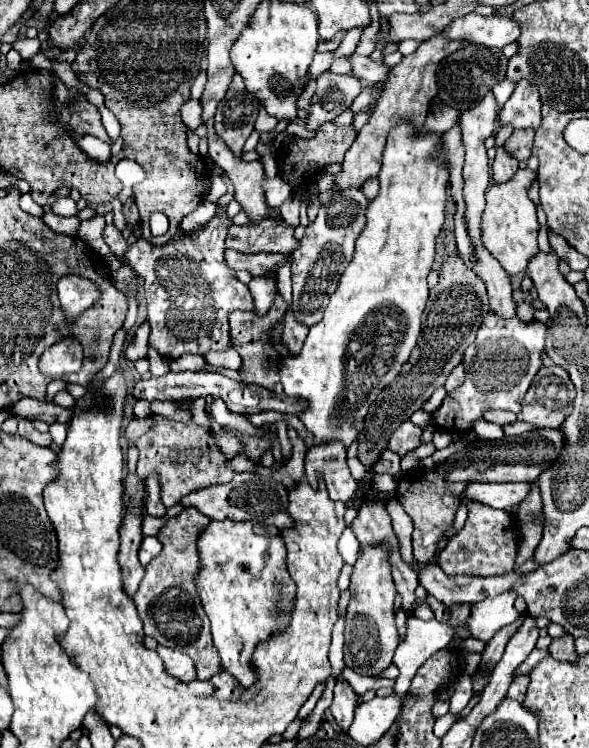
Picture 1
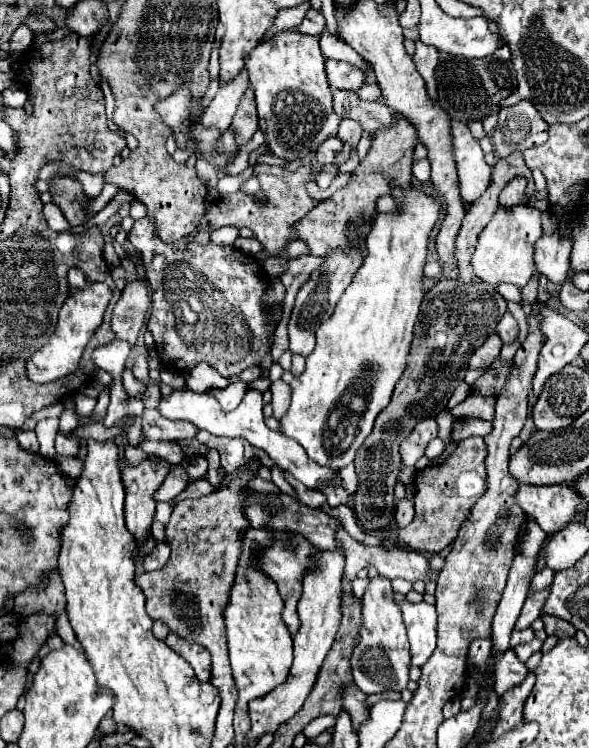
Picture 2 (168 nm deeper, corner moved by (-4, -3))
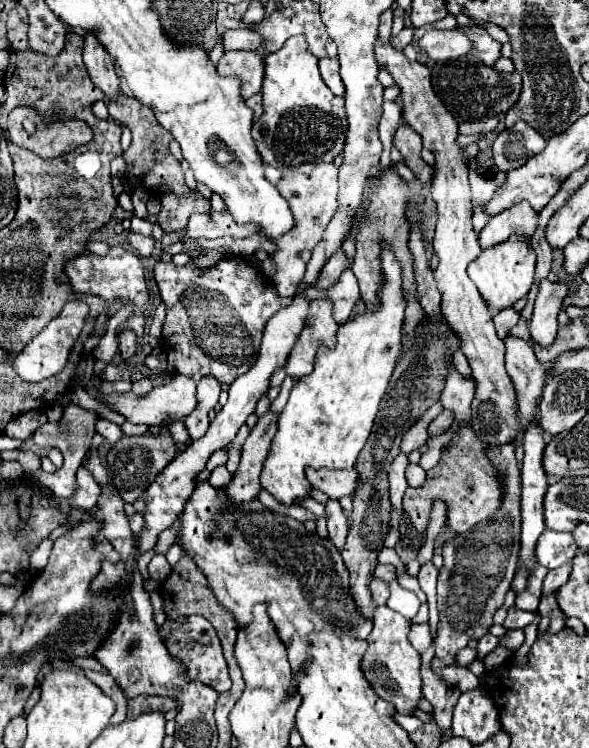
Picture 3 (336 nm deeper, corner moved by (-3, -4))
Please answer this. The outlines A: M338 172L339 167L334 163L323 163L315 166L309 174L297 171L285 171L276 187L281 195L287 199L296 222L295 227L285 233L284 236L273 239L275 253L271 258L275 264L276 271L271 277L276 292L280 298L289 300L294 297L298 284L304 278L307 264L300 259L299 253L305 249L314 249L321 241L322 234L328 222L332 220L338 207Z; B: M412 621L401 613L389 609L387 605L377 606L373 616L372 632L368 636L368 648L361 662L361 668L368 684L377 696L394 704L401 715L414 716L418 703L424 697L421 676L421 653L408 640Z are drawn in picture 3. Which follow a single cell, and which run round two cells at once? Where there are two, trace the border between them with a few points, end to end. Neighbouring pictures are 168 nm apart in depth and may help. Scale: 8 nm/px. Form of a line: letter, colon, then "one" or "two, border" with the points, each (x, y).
A: one
B: one

